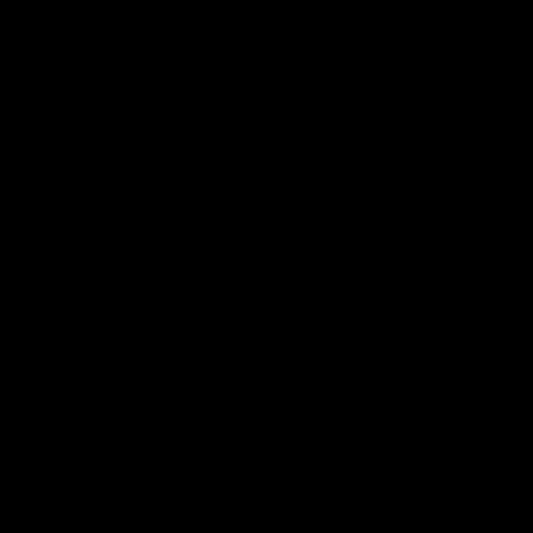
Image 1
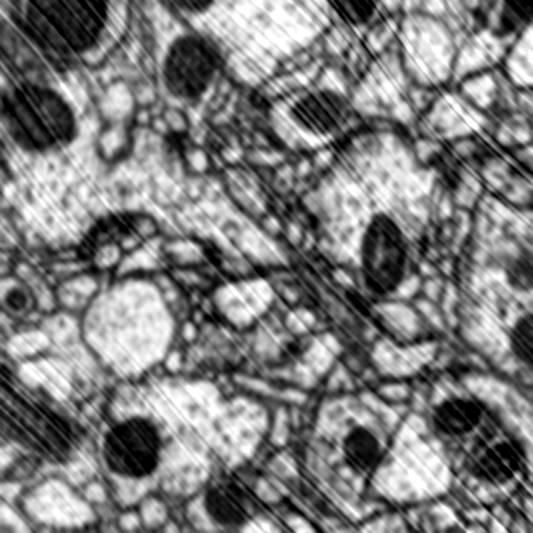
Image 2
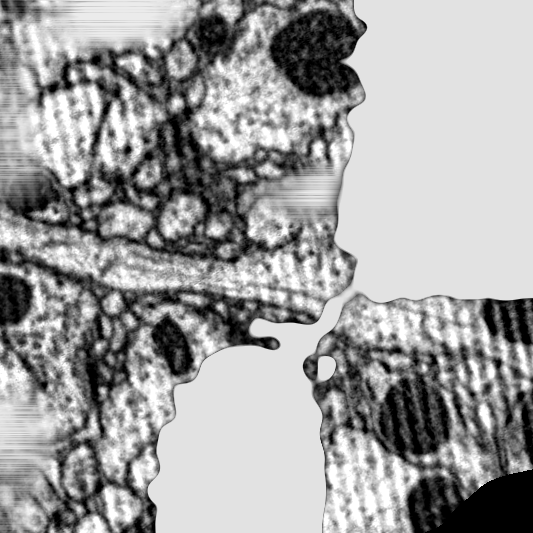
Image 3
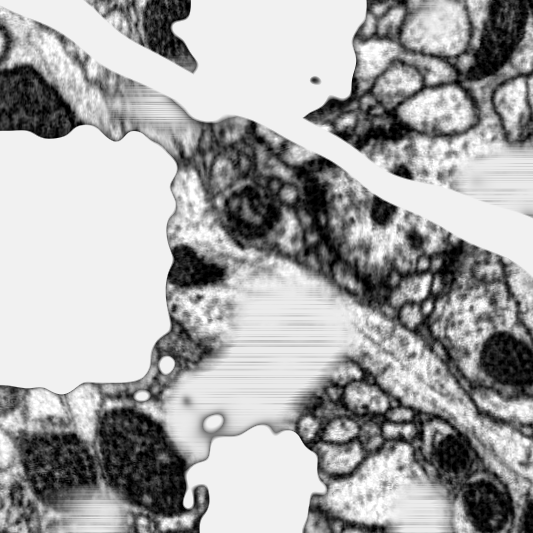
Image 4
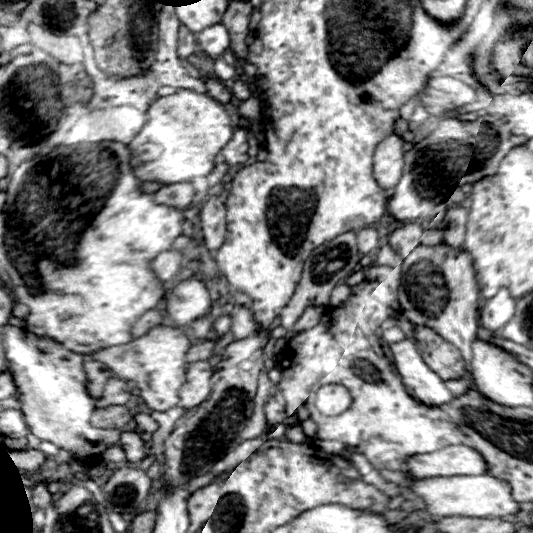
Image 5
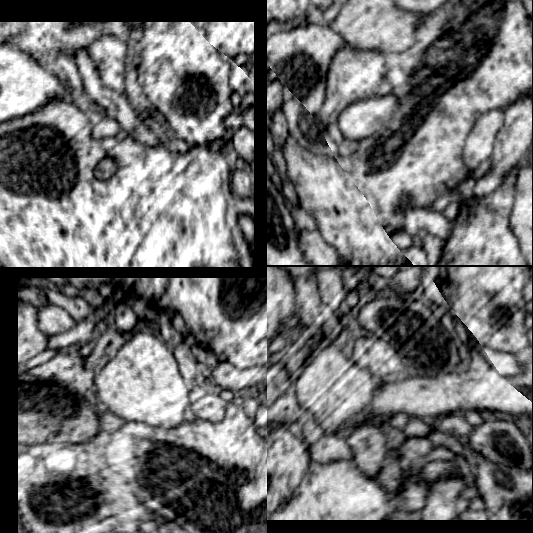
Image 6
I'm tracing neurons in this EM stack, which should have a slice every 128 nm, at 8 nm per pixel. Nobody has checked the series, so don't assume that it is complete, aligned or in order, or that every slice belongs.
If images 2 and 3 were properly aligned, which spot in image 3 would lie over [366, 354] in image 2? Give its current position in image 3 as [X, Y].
[141, 227]

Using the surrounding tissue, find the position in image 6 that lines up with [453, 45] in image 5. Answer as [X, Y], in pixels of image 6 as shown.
[53, 81]

